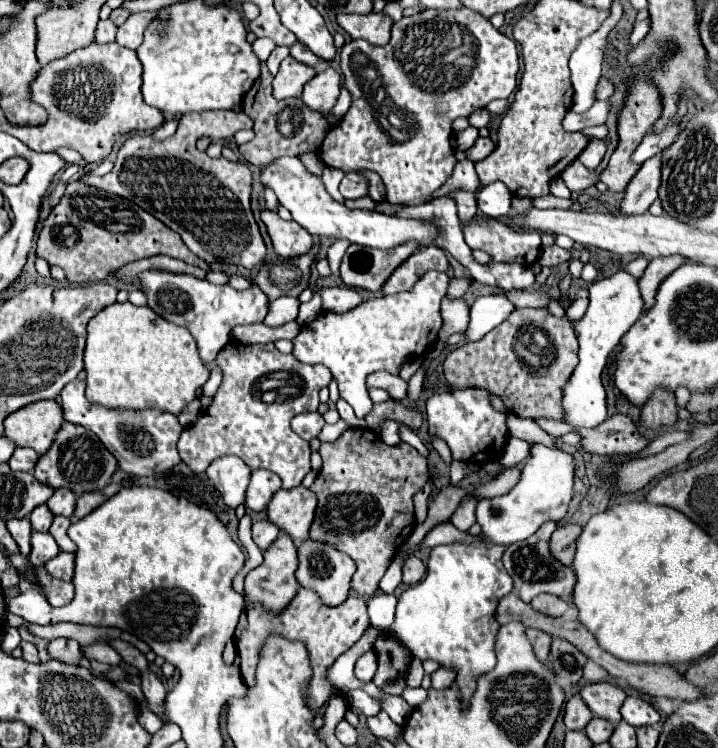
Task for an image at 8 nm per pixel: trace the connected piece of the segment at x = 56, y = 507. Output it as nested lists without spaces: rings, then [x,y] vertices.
[[[57,488],[51,500],[47,500],[47,506],[53,514],[61,514],[71,518],[75,510],[75,494],[69,488]]]

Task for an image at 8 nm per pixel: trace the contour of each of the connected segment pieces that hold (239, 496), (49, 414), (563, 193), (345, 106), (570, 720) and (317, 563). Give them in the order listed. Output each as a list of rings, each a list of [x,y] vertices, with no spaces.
[[[221,456],[213,460],[207,468],[207,476],[221,492],[225,504],[229,508],[237,508],[245,504],[245,490],[249,484],[251,468],[239,456]]]
[[[43,400],[23,406],[5,420],[5,436],[17,446],[33,448],[45,454],[63,424],[63,410],[55,400]]]
[[[560,176],[555,178],[555,180],[553,180],[553,182],[551,183],[550,194],[560,197],[560,198],[565,198],[565,199],[571,198],[571,192],[566,187],[566,185],[564,184]]]
[[[341,86],[339,100],[337,100],[335,108],[331,110],[331,114],[333,114],[337,120],[341,120],[341,116],[343,116],[343,114],[349,110],[349,106],[351,106],[351,94],[349,94],[349,90],[347,90],[345,86]]]
[[[575,694],[565,706],[565,726],[569,730],[583,730],[591,720],[591,710],[579,694]]]
[[[309,538],[297,548],[297,556],[299,556],[299,566],[297,566],[295,578],[303,588],[311,588],[311,590],[319,592],[323,604],[327,604],[327,606],[339,606],[341,602],[347,600],[349,584],[355,574],[355,562],[345,552],[337,550],[331,544],[315,542]]]

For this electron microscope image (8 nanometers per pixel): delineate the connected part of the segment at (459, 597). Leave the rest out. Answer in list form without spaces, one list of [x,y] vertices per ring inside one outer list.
[[[485,536],[471,544],[435,546],[425,578],[399,596],[395,622],[389,628],[415,658],[429,658],[441,666],[455,668],[465,702],[475,690],[475,680],[495,668],[493,648],[499,630],[495,608],[499,598],[513,590],[513,580],[501,562],[503,552],[505,546],[497,546]]]

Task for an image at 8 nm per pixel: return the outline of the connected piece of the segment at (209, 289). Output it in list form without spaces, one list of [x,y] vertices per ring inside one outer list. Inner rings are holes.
[[[145,270],[139,274],[139,290],[147,296],[147,306],[157,312],[159,316],[163,316],[165,320],[177,324],[177,326],[185,326],[189,328],[189,332],[195,336],[197,346],[199,346],[199,354],[203,358],[203,362],[213,362],[219,354],[219,350],[223,348],[223,344],[229,344],[229,334],[237,324],[253,324],[253,322],[263,322],[265,314],[267,314],[267,296],[253,284],[249,290],[235,290],[231,286],[215,286],[209,280],[199,280],[191,274],[173,274],[167,270]]]

